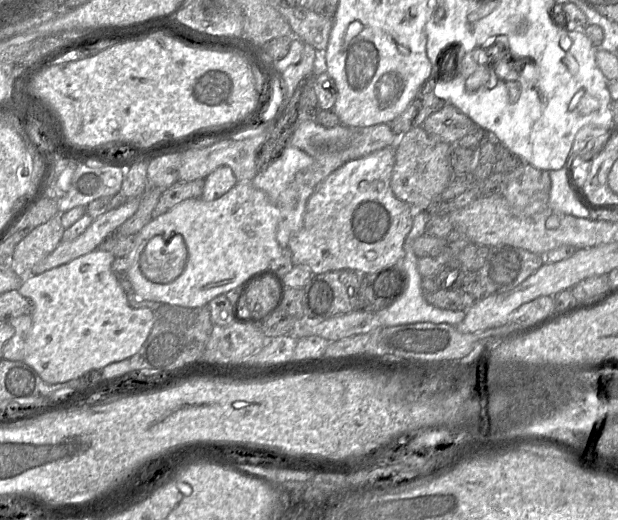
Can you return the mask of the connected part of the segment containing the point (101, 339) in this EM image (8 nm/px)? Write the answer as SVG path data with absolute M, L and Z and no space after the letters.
M96 249L40 274L28 274L18 291L35 303L23 361L50 385L79 378L92 370L135 355L155 322L149 308L130 307L112 271L115 256Z

